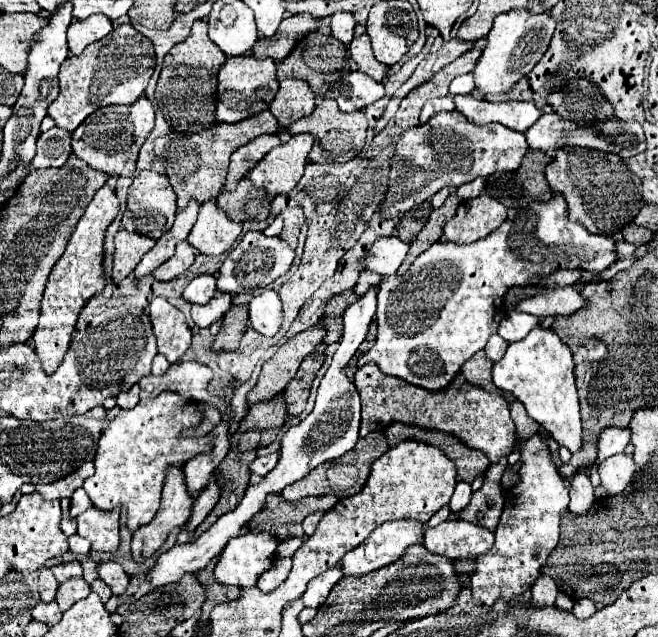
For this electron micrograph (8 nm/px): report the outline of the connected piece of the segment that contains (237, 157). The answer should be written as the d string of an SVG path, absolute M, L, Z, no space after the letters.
M274 133L274 135L260 135L256 139L252 139L250 143L238 147L232 157L230 157L230 167L228 167L228 175L226 175L226 183L224 189L232 191L236 187L236 183L276 145L280 145L282 133Z

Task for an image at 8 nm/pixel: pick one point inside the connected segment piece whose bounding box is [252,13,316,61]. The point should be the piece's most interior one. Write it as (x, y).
(276, 47)

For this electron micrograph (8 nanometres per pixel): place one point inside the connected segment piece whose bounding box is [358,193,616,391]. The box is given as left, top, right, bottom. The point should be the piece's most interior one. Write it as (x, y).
(445, 306)

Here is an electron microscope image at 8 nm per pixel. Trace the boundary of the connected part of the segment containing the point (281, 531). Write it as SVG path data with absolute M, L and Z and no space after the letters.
M268 495L264 511L258 511L258 513L252 517L252 521L246 525L246 529L252 531L252 533L268 531L268 533L276 535L278 541L282 541L282 539L286 539L286 537L302 537L302 535L304 535L304 531L302 531L302 521L304 521L304 517L310 515L310 513L314 513L316 509L320 509L320 511L330 511L330 509L336 505L336 501L338 501L338 499L336 499L334 495L320 495L320 497L304 497L304 499L300 499L300 501L290 503L290 501L282 499L280 495Z

